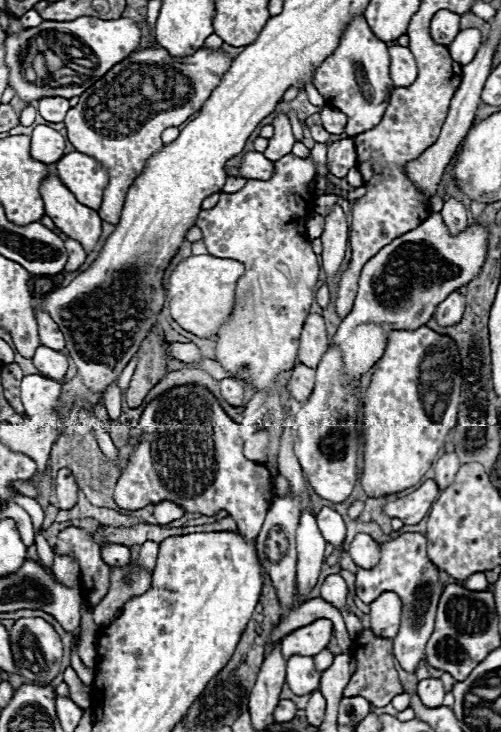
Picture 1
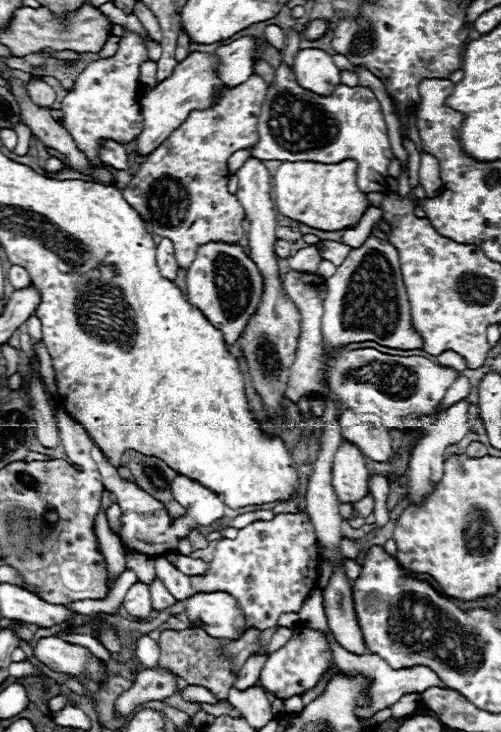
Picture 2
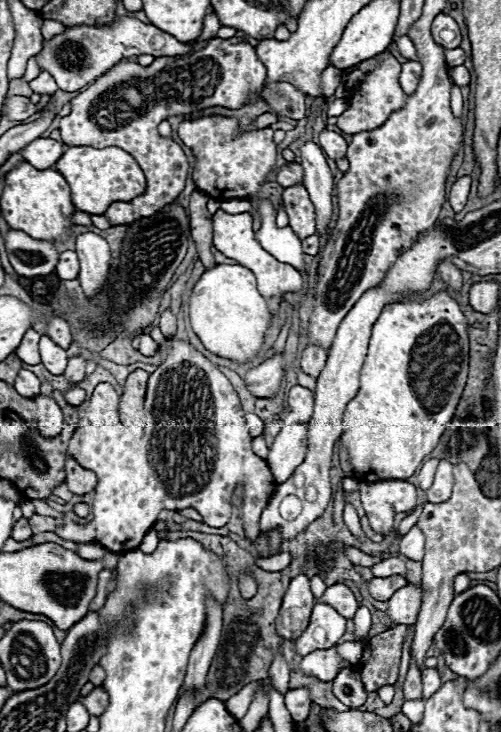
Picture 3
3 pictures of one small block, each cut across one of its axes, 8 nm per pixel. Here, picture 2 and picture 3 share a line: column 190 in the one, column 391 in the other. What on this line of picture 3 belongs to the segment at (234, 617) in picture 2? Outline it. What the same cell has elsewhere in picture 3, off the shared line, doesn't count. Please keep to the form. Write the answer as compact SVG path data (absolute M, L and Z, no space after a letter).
M408 584L406 588L400 588L398 592L394 592L392 598L388 598L386 616L394 624L412 626L418 618L420 604L422 604L422 588L416 588L412 584Z

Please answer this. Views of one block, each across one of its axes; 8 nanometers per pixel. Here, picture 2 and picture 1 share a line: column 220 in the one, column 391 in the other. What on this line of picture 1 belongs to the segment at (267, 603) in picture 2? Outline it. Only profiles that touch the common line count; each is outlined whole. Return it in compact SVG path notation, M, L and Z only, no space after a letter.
M400 534L394 540L378 544L380 560L374 568L358 568L356 572L356 596L374 598L374 592L396 592L402 600L402 618L400 630L394 638L394 656L406 672L414 672L418 662L424 658L424 646L434 628L434 616L438 598L444 590L440 582L440 570L430 562L426 554L426 536L424 534Z

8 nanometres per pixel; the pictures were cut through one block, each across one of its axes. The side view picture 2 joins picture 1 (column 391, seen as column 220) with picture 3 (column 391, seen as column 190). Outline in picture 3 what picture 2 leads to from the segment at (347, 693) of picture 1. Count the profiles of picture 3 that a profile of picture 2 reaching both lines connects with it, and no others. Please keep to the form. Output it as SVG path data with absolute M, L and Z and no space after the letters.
M394 626L368 640L370 660L360 666L360 682L364 684L366 692L380 690L382 686L394 684L398 680L406 632L406 626Z

